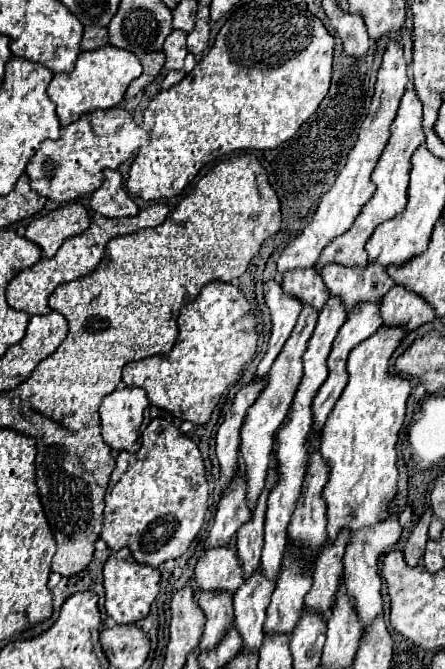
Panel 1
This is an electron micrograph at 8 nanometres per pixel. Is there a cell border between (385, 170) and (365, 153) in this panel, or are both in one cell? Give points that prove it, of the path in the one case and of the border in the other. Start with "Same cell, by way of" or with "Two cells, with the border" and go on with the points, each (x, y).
Two cells, with the border (365, 204), (371, 200), (375, 193), (375, 185), (371, 180), (371, 176), (381, 154), (383, 154), (389, 143), (391, 137), (390, 127), (392, 124)

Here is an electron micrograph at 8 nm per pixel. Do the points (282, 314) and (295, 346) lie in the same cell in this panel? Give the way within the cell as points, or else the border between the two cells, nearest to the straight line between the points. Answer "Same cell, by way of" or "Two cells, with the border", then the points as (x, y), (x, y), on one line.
Two cells, with the border (266, 377), (273, 362), (281, 353), (285, 342), (291, 336), (291, 332), (299, 319), (299, 314), (303, 309), (303, 304)

